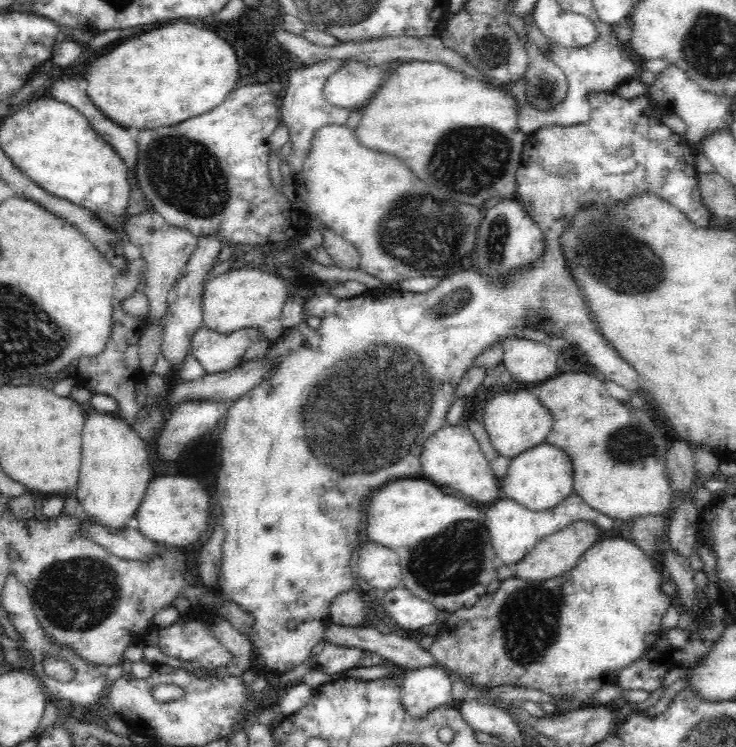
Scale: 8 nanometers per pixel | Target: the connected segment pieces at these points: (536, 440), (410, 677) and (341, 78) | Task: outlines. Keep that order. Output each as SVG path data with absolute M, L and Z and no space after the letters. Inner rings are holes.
M532 390L497 394L485 405L482 420L494 449L511 460L529 448L545 442L552 428L552 413L542 406Z
M436 666L405 669L399 678L400 701L408 714L420 718L437 706L455 704L452 680L446 669Z
M345 58L343 59L343 65L326 79L323 86L325 99L334 107L358 110L380 90L380 86L382 86L391 70L390 62L368 65L364 61Z

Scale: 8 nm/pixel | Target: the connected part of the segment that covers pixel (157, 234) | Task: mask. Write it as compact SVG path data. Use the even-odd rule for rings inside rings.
M148 209L136 215L127 215L122 230L127 232L133 244L141 248L141 256L147 264L145 285L141 288L149 302L149 317L146 323L164 324L163 318L168 302L171 300L176 279L186 268L188 259L197 246L198 237L189 230L168 224L155 209Z

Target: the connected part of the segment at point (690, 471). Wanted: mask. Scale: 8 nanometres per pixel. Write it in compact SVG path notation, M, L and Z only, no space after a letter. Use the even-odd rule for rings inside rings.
M674 441L666 452L665 462L673 492L684 494L695 478L693 445L686 441Z

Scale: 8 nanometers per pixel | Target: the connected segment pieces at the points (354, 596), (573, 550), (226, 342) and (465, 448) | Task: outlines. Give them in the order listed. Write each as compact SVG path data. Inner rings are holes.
M348 590L336 596L330 604L330 622L347 627L361 627L367 619L364 600L357 591Z
M576 520L568 524L566 528L546 535L522 560L515 565L515 577L522 580L548 580L548 578L568 572L596 541L598 541L602 530L596 524L587 520Z
M202 326L192 338L190 352L206 373L224 372L239 366L248 348L263 338L262 330L255 327L222 335Z
M465 424L447 425L433 436L426 442L420 458L422 476L426 480L430 478L440 486L448 486L448 491L469 501L490 502L502 496L500 478L492 471L478 441Z

